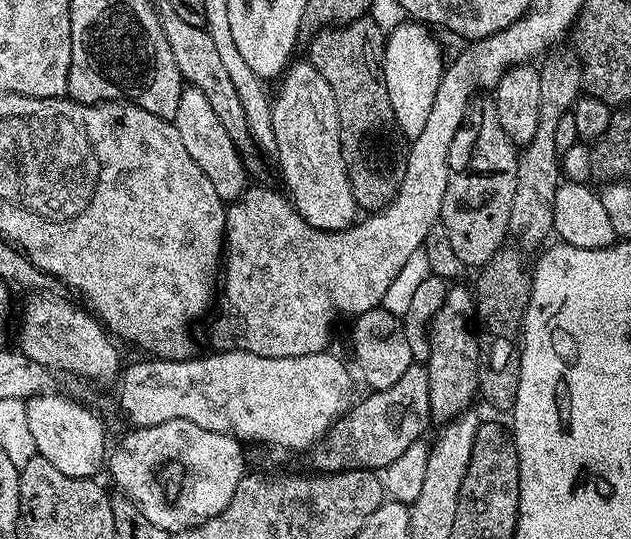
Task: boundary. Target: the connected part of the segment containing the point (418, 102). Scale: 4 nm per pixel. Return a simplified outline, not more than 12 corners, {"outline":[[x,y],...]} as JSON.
{"outline":[[412,19],[385,42],[400,136],[418,137],[441,82],[434,30]]}

